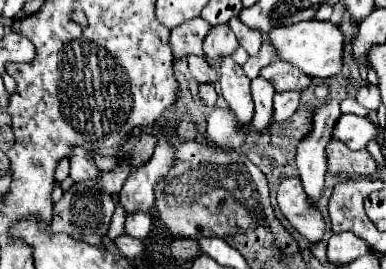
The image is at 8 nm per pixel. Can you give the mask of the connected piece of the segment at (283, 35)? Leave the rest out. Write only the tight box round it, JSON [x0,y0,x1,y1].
[269,21,343,79]

